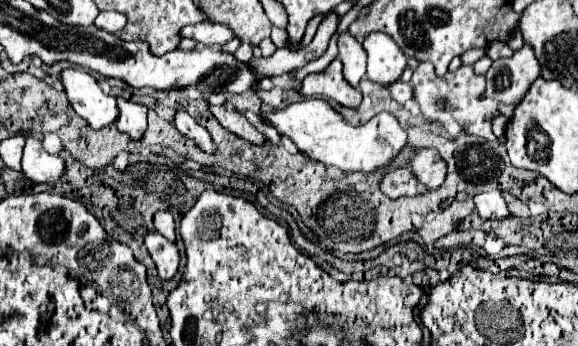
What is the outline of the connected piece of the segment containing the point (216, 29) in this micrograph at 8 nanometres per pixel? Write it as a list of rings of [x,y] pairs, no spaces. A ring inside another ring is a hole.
[[[203,21],[203,23],[183,27],[181,37],[189,37],[189,39],[195,39],[197,43],[211,47],[211,45],[223,45],[225,41],[229,41],[233,37],[233,33],[225,25]]]

